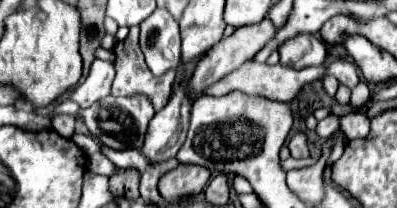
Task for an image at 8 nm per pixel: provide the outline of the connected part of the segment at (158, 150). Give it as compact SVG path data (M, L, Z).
M181 80L175 86L175 94L171 96L169 104L163 110L159 110L149 124L141 152L151 164L175 158L175 154L185 142L189 128L189 112L191 112L191 102L185 92L185 82L187 80Z

